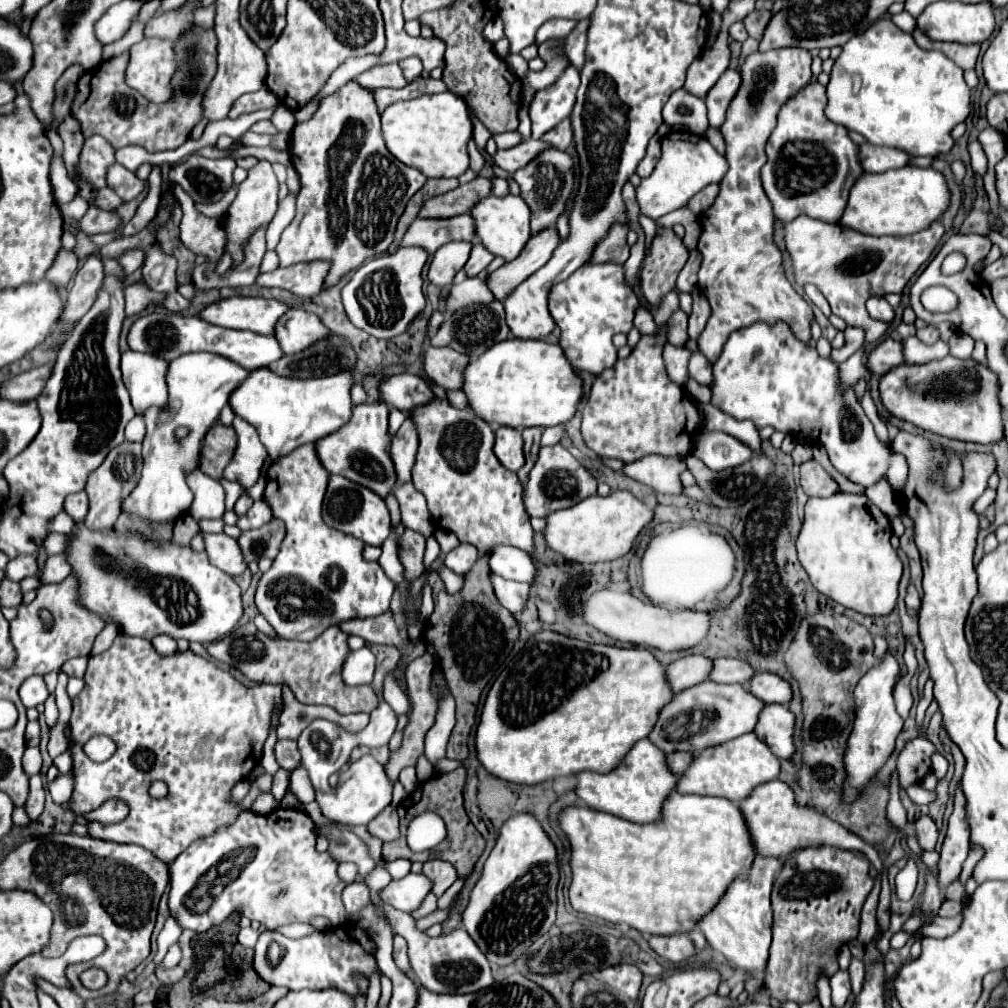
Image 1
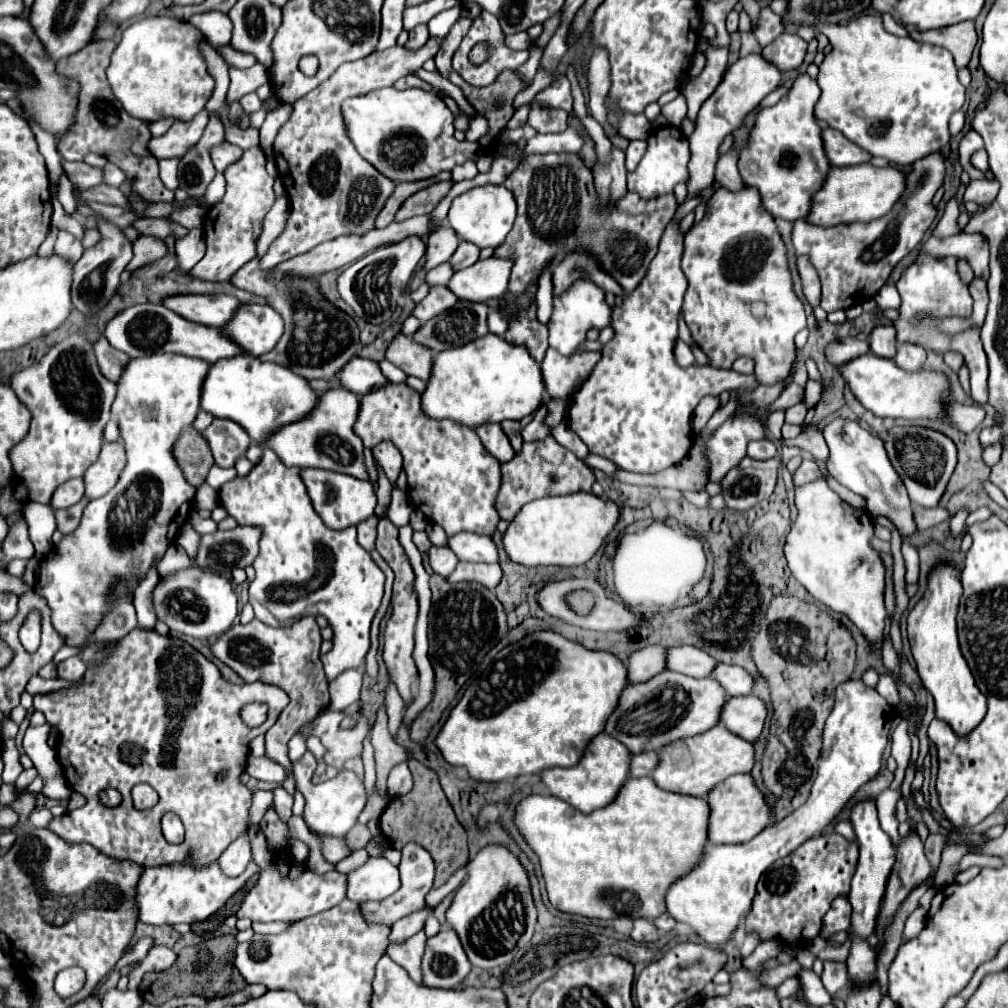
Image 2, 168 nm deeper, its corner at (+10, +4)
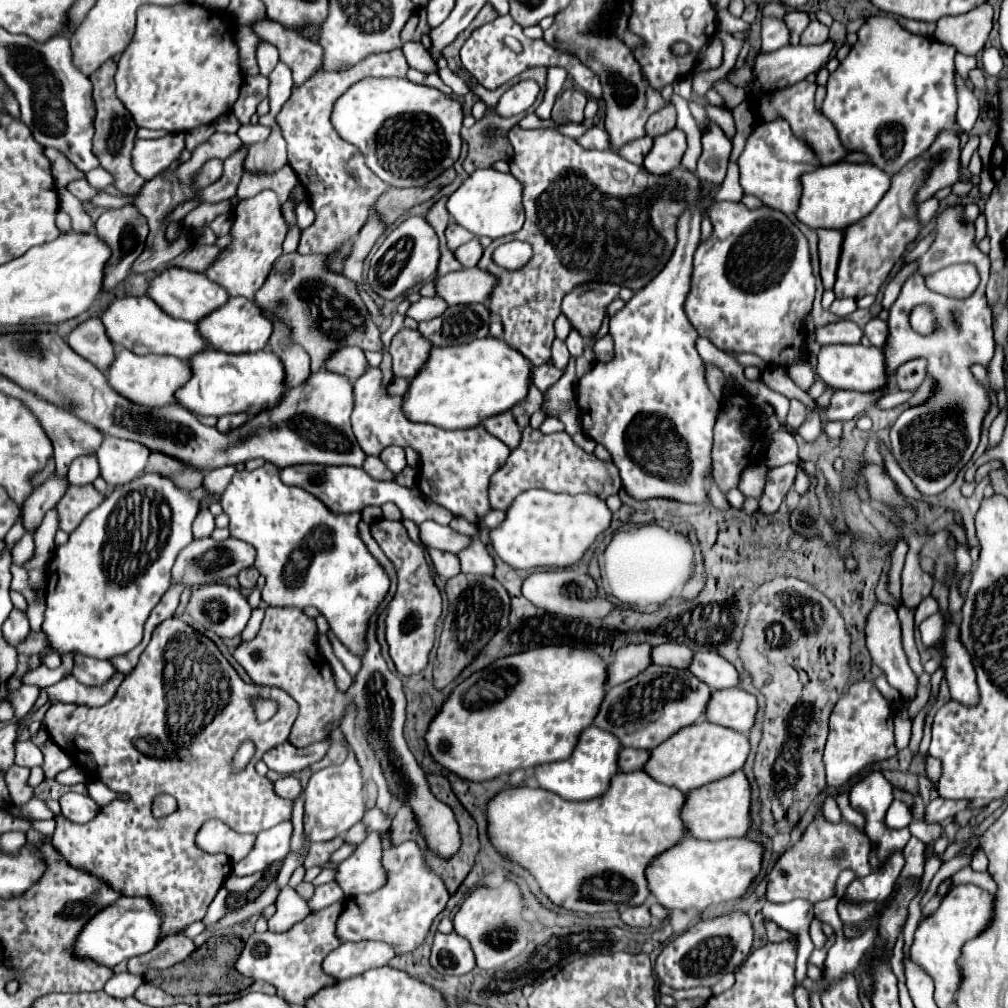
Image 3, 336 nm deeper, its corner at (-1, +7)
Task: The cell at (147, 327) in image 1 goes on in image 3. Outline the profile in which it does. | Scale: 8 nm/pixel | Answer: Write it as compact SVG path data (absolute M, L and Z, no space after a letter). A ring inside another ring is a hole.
M149 296L117 298L99 318L105 326L109 340L113 344L121 344L133 354L171 354L181 360L187 360L199 350L209 348L207 342L197 334L197 326L193 322L175 320L167 316Z

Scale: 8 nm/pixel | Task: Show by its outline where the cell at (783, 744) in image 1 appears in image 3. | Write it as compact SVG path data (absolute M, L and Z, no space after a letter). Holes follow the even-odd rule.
M743 688L713 690L709 708L705 708L705 720L747 734L753 726L757 712L757 700Z

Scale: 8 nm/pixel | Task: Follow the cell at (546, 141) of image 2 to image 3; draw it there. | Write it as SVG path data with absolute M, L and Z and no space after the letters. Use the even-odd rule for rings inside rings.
M591 126L587 130L587 134L579 138L579 144L587 150L609 150L611 148L609 134L603 128L597 128L597 126Z

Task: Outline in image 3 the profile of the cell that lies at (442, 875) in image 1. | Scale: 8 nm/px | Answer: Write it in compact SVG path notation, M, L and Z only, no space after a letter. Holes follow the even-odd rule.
M403 842L395 848L383 850L381 864L387 872L387 882L377 892L347 898L345 908L337 918L335 932L341 942L377 940L389 944L397 956L403 956L423 944L433 920L445 910L449 892L439 876L425 868L423 852L415 842Z

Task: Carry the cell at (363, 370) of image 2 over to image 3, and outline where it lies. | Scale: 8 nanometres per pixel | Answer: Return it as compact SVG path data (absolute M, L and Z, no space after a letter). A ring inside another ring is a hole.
M341 348L341 352L333 352L329 360L325 360L325 370L343 374L351 382L357 380L367 368L367 360L361 348Z

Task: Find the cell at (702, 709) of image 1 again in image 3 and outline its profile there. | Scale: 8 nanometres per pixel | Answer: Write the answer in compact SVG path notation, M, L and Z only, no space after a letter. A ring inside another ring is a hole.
M649 666L633 680L609 688L605 700L593 718L593 724L605 732L611 732L621 740L621 746L651 750L665 742L679 728L695 724L703 718L711 690L705 682L695 678L685 668L673 666Z

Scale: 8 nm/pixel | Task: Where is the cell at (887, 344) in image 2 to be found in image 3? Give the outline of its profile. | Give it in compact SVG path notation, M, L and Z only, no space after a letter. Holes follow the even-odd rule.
M871 318L865 326L863 326L863 334L869 338L869 342L877 348L885 346L887 340L887 322L883 322L881 318Z

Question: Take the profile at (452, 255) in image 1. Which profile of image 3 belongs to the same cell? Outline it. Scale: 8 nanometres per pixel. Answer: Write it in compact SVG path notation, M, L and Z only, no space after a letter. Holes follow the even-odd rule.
M451 222L449 226L447 226L447 244L449 244L449 248L451 250L457 250L461 244L465 244L465 242L469 242L471 238L473 238L473 234L469 232L469 230L465 230L465 228L461 228L459 224L455 224L455 222Z

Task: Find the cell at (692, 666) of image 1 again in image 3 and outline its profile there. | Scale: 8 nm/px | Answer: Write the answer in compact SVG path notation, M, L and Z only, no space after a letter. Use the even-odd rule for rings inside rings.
M629 644L617 650L613 662L609 664L607 688L631 680L651 664L651 646L649 644Z

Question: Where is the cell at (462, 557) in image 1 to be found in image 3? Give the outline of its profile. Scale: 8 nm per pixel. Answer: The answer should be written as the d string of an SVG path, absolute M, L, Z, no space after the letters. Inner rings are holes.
M429 550L429 558L433 562L433 568L435 572L449 580L453 576L459 574L459 558L455 554L449 554L449 552L441 552L441 550Z

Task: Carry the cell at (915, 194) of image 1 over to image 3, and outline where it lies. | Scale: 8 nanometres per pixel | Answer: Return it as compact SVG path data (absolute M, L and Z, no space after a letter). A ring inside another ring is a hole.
M837 162L831 166L821 166L805 176L801 176L801 200L795 212L797 220L809 228L835 228L843 230L849 224L861 220L879 204L879 200L889 190L891 176L881 172L871 164L849 164Z

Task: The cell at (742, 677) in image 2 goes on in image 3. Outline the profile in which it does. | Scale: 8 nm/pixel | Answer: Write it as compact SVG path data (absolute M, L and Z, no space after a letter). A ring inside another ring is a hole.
M695 652L689 662L689 672L693 672L699 680L705 680L705 684L713 690L739 686L737 670L727 660L717 656L717 652Z

